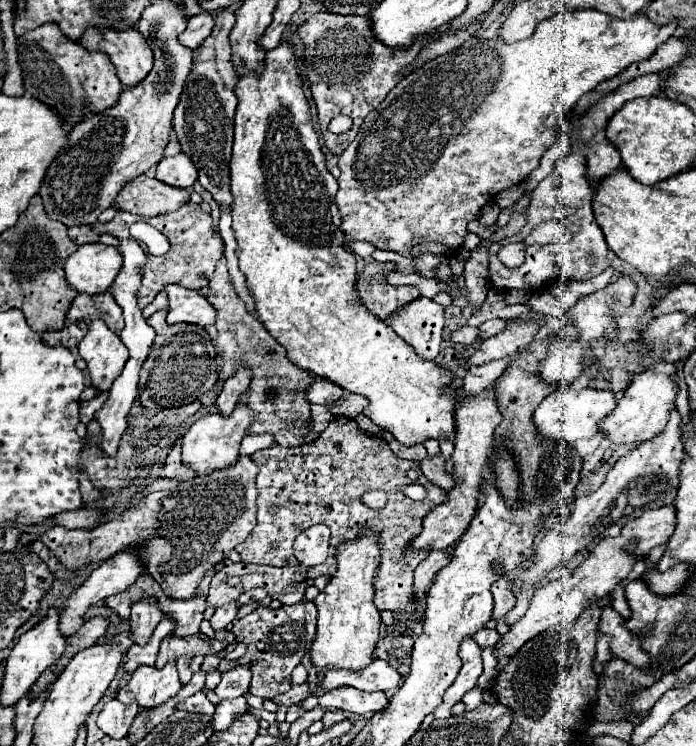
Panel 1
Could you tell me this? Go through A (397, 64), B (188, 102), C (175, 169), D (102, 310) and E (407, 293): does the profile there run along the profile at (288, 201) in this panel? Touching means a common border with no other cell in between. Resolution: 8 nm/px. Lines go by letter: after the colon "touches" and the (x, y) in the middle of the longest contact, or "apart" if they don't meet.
A: touches (321, 143)
B: touches (232, 142)
C: apart
D: apart
E: touches (362, 302)

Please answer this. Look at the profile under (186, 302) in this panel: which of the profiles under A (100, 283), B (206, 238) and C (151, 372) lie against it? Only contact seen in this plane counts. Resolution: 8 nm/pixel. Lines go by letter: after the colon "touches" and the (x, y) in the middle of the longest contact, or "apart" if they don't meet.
A: apart
B: touches (185, 287)
C: touches (182, 322)

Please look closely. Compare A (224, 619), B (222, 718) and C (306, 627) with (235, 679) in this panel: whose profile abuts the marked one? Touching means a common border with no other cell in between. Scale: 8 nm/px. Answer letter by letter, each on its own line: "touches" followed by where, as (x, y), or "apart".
A: apart
B: touches (233, 697)
C: touches (250, 669)

